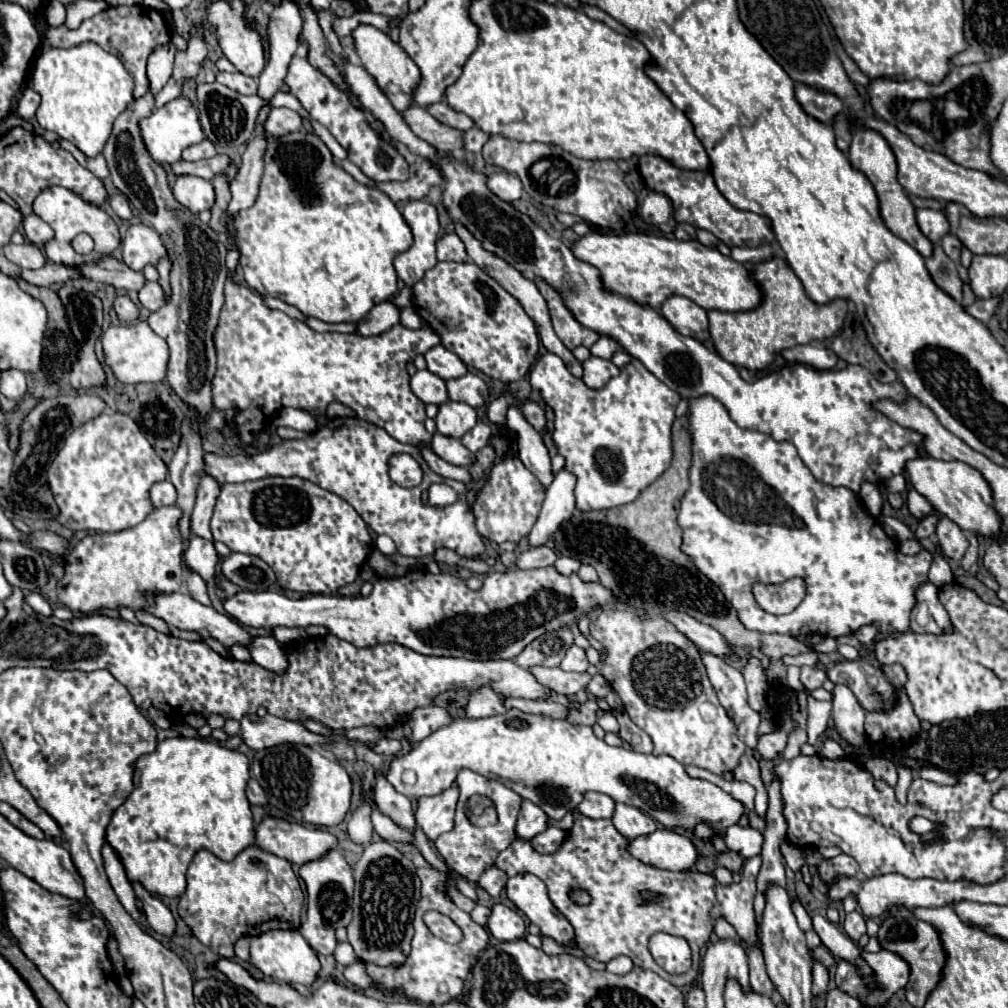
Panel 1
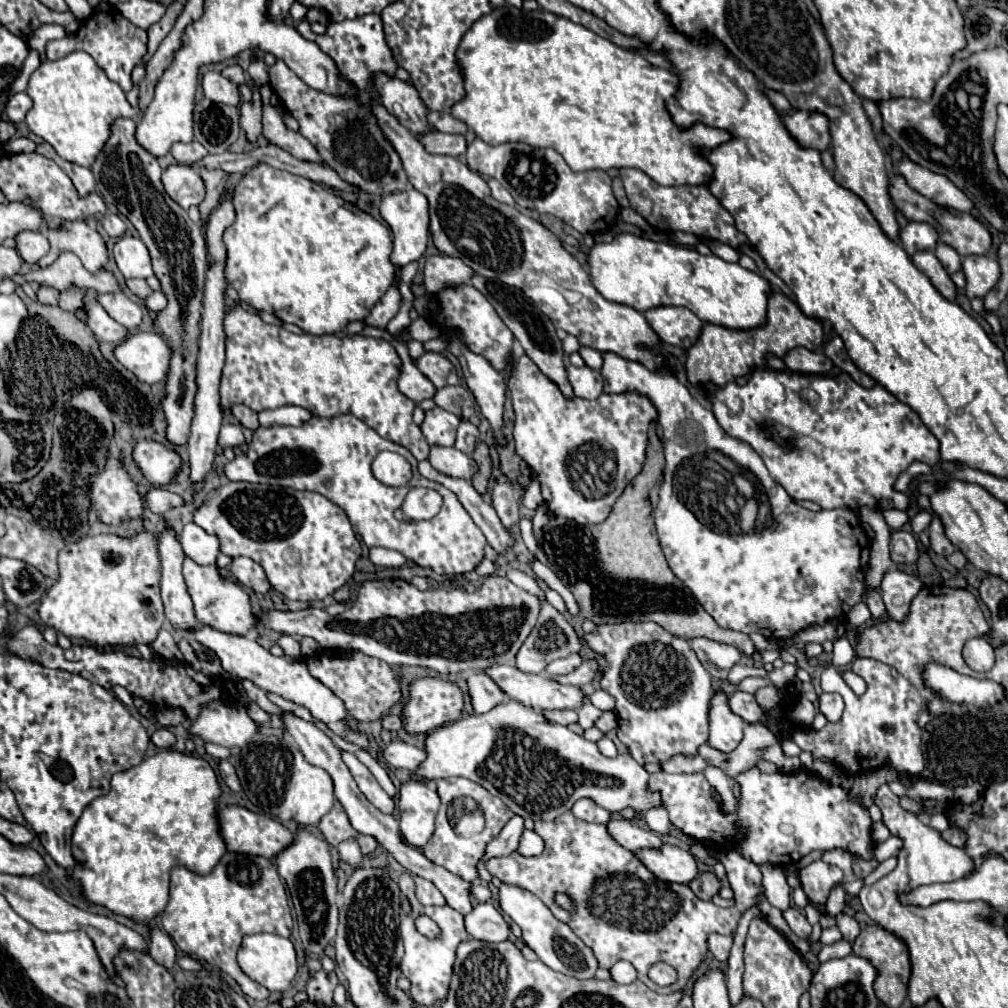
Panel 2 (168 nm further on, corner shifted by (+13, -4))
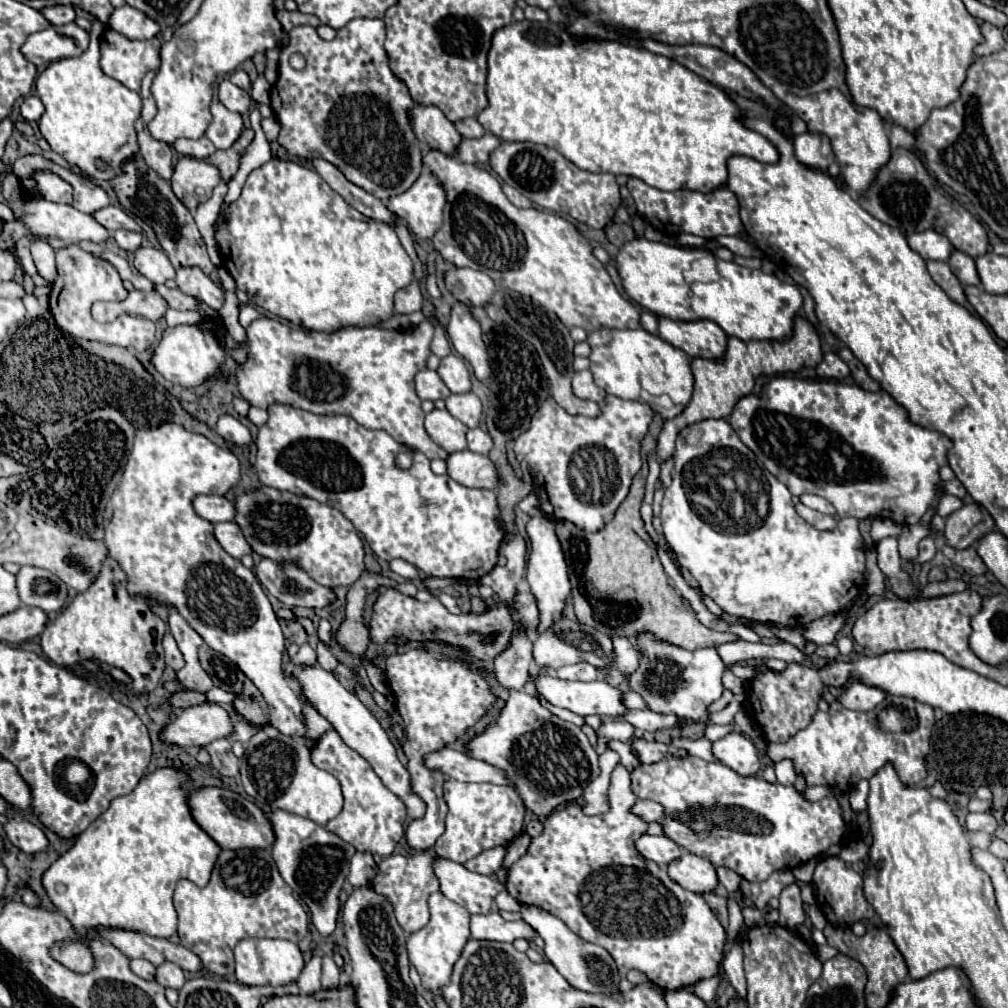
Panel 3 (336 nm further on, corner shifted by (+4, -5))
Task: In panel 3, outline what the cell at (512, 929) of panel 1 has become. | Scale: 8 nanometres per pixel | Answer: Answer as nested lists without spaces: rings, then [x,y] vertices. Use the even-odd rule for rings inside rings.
[[[488,912],[472,916],[470,932],[476,940],[496,940],[496,942],[514,942],[516,938],[530,940],[534,930],[524,922],[506,922],[498,912]]]

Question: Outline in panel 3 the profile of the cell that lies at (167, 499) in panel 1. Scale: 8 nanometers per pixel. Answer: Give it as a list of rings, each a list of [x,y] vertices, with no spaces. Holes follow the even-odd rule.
[[[198,494],[192,500],[196,514],[208,522],[230,522],[234,518],[234,504],[224,496]]]

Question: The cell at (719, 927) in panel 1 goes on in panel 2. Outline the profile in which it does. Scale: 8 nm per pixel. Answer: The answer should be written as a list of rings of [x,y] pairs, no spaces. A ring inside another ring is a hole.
[[[709,935],[709,951],[713,953],[713,957],[717,961],[727,961],[729,959],[729,951],[733,945],[733,935]]]

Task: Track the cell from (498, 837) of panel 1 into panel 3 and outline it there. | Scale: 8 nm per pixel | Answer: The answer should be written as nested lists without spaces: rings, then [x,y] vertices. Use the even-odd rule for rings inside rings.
[[[448,778],[444,782],[444,798],[450,808],[446,816],[446,830],[434,844],[434,852],[440,858],[464,864],[488,848],[508,844],[524,830],[526,808],[518,794],[508,786],[496,786],[490,782],[470,784]]]

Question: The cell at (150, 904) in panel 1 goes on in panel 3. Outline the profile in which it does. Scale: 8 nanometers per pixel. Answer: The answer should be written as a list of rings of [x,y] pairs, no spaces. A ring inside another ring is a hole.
[[[164,962],[164,964],[160,964],[160,966],[156,968],[154,980],[156,980],[158,984],[162,984],[164,988],[176,988],[176,990],[180,990],[180,988],[184,986],[184,982],[186,982],[184,970],[182,970],[180,966],[176,966],[174,962]]]

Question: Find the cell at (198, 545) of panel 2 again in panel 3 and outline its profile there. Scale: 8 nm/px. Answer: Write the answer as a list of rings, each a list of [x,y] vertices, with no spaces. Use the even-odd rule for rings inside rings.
[[[216,522],[214,526],[214,538],[216,542],[228,552],[232,558],[242,558],[244,554],[252,554],[250,546],[246,544],[242,532],[234,522]]]

